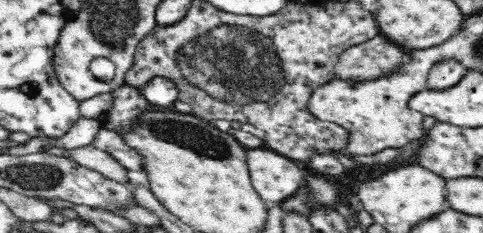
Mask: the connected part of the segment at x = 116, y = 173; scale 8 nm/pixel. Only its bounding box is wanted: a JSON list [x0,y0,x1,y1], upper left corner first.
[65,143,130,183]

